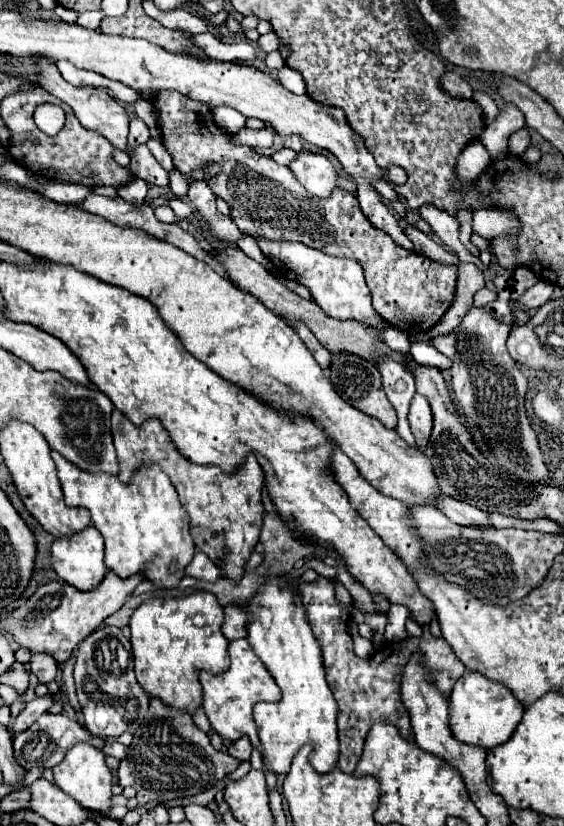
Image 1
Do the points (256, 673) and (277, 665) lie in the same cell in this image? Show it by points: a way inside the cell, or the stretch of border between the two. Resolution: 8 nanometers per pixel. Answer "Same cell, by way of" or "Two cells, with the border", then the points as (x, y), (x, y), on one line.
Two cells, with the border (246, 638), (255, 654), (263, 661), (267, 670), (275, 679), (282, 694), (279, 701), (271, 703), (261, 702), (253, 708), (252, 715), (257, 732)

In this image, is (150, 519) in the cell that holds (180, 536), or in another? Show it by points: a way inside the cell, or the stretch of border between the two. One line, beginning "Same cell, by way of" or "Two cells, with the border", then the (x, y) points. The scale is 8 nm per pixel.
Same cell, by way of (167, 524)

